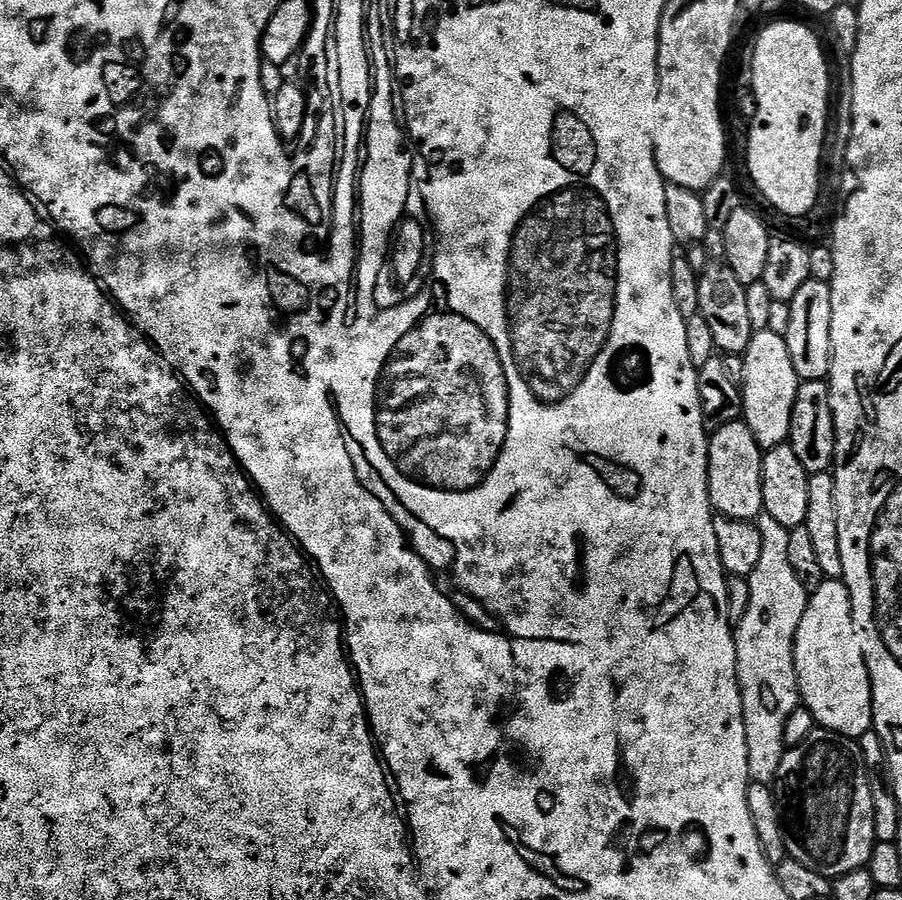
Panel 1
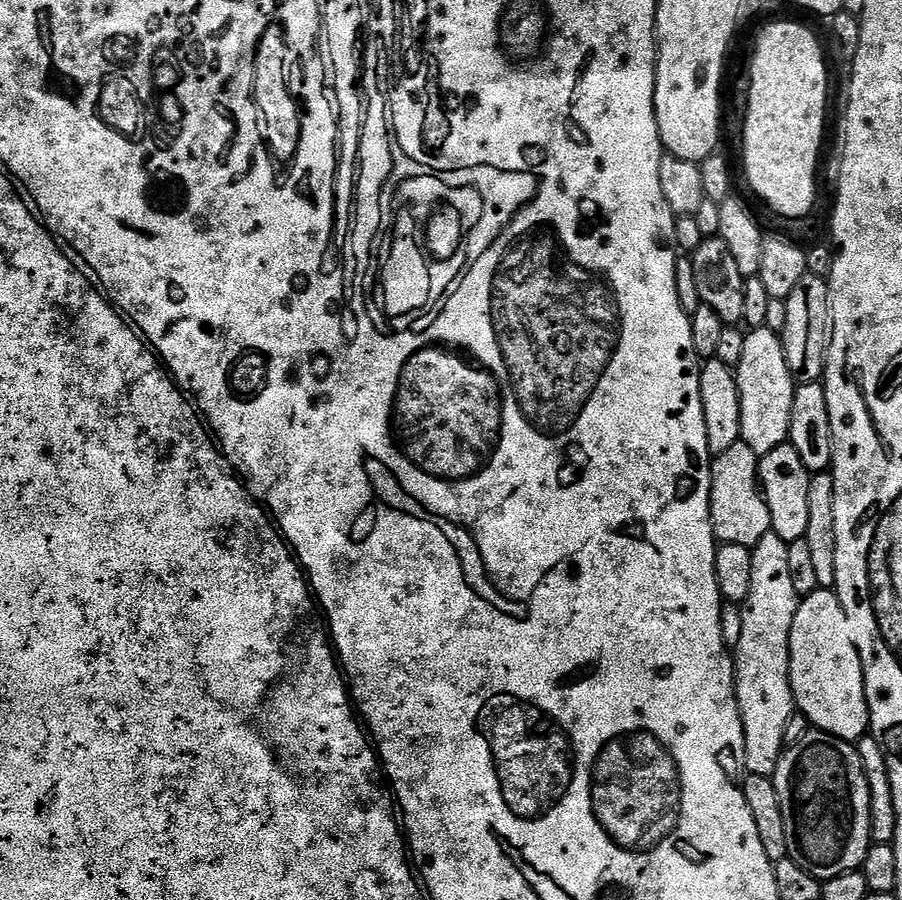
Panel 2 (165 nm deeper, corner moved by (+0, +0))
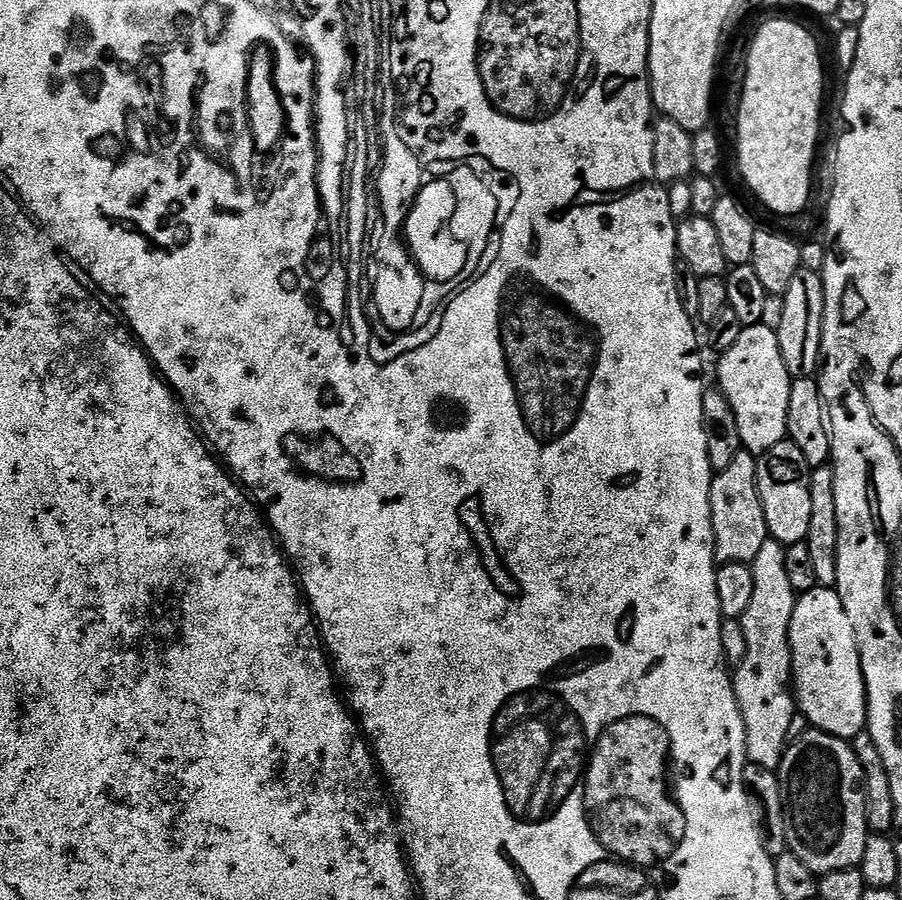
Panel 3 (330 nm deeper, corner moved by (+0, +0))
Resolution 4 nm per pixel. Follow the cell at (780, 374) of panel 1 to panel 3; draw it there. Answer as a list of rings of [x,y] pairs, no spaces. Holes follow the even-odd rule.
[[[755,324],[749,328],[741,327],[738,342],[734,342],[730,350],[723,352],[719,360],[718,387],[734,412],[743,451],[763,454],[774,446],[778,446],[778,442],[782,442],[788,435],[788,411],[790,410],[790,390],[793,378],[786,370],[786,362],[782,358],[777,329],[767,328],[764,324]]]

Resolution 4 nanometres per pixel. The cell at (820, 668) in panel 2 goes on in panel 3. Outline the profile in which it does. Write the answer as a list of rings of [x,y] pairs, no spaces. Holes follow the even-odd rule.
[[[818,586],[797,599],[788,641],[799,715],[817,732],[855,741],[868,723],[868,695],[854,626],[850,626],[850,618],[846,618],[842,598],[835,587]]]

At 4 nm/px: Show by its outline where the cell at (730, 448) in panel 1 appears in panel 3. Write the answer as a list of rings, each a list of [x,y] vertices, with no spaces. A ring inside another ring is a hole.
[[[740,451],[726,466],[726,470],[715,473],[712,477],[710,490],[710,514],[712,515],[712,529],[716,543],[716,559],[720,564],[747,564],[751,565],[754,558],[758,558],[758,550],[762,550],[764,543],[770,539],[766,526],[766,514],[762,510],[762,502],[756,485],[757,457],[751,452]]]

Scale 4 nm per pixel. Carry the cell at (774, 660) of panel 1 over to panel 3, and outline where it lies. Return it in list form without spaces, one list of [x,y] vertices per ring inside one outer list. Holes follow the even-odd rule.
[[[768,539],[758,550],[758,558],[750,565],[754,574],[754,595],[742,617],[744,624],[744,661],[734,672],[736,701],[746,730],[746,754],[748,764],[756,764],[771,772],[779,769],[786,749],[787,735],[792,720],[798,714],[794,699],[792,678],[792,651],[788,641],[790,622],[794,614],[798,594],[790,586],[786,575],[785,545]]]

